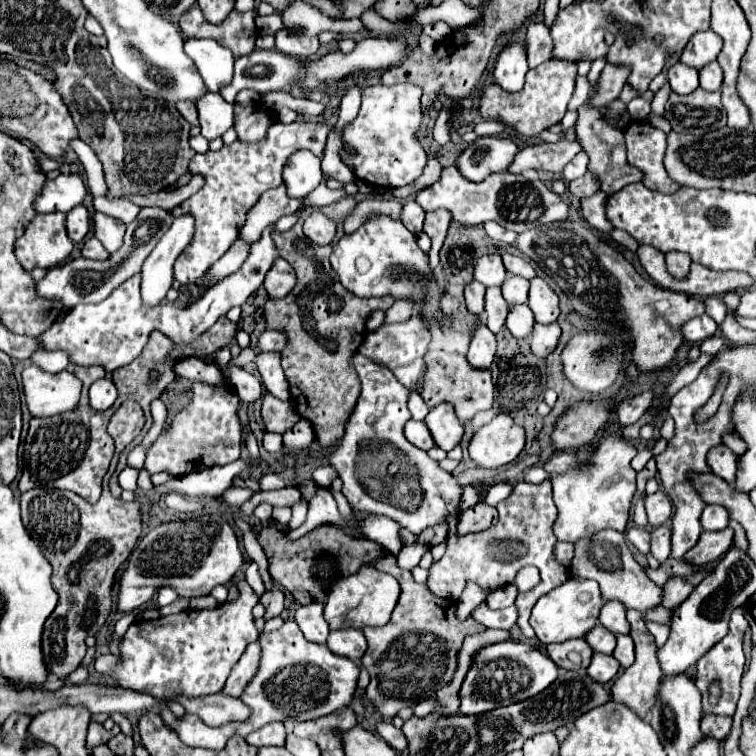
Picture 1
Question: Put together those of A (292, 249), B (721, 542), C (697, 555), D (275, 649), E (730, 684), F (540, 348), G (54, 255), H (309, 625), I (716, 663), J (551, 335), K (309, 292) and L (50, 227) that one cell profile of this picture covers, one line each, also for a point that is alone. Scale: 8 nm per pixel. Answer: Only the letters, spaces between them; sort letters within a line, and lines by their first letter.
A K
B C
D
E I
F J
G L
H

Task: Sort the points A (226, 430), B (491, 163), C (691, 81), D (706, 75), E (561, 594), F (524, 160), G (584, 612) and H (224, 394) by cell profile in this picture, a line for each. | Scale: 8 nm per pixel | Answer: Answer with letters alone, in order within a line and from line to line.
A H
B
C
D
E G
F

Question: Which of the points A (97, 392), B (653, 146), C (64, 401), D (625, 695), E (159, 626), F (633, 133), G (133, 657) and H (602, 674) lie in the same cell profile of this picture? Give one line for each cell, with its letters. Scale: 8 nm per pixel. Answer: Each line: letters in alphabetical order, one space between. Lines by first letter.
A
B F
C
D
E G
H

